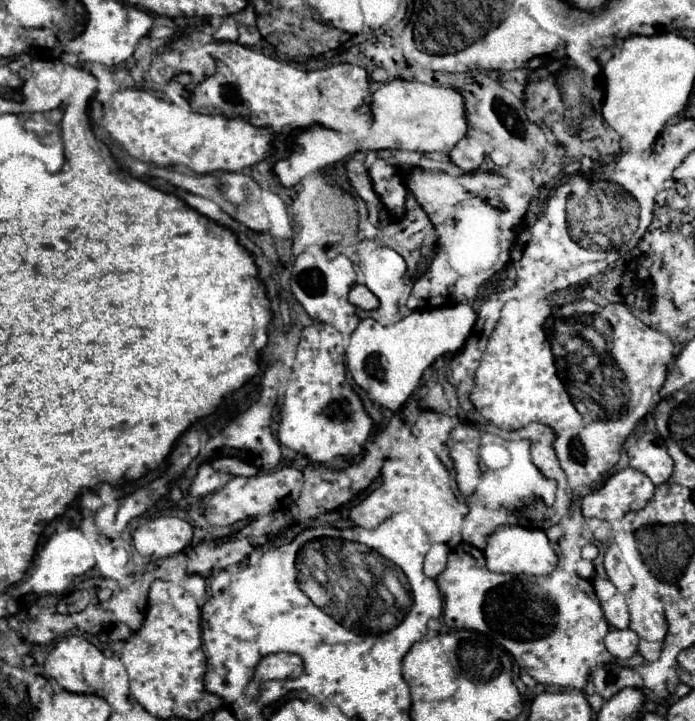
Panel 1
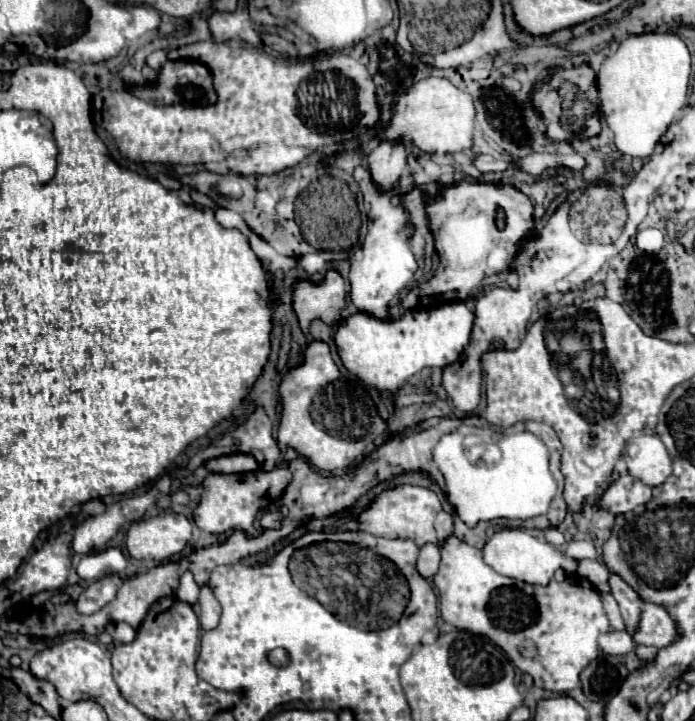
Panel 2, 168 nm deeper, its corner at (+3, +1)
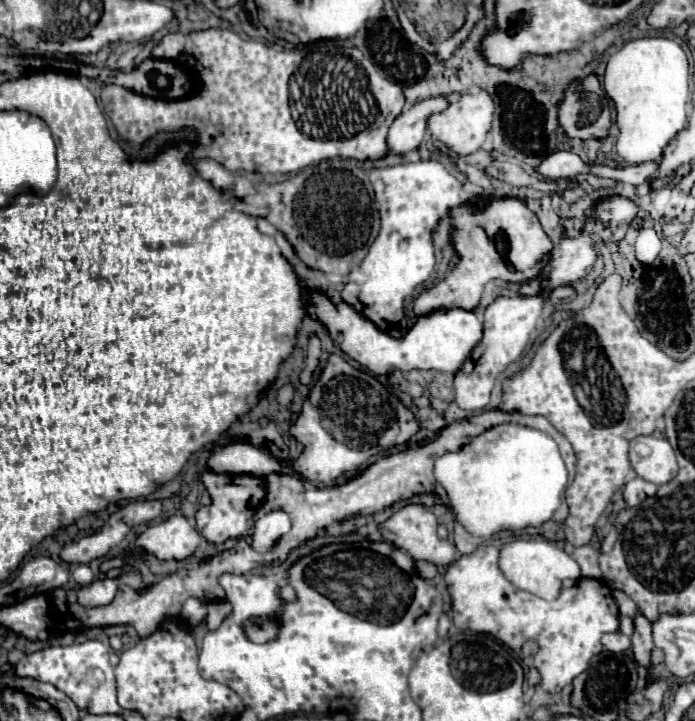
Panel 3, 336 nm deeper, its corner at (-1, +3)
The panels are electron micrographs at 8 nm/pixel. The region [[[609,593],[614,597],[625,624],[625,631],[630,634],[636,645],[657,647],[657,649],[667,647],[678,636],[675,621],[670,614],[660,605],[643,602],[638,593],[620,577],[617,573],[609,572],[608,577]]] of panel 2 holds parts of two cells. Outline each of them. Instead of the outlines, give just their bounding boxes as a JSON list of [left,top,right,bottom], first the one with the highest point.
[[609,572,643,636],[632,602,678,647]]

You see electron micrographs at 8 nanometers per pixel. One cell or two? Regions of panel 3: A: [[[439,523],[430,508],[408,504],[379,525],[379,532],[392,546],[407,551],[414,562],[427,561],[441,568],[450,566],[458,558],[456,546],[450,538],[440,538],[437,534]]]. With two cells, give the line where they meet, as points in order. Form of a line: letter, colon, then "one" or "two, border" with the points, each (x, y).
A: one

